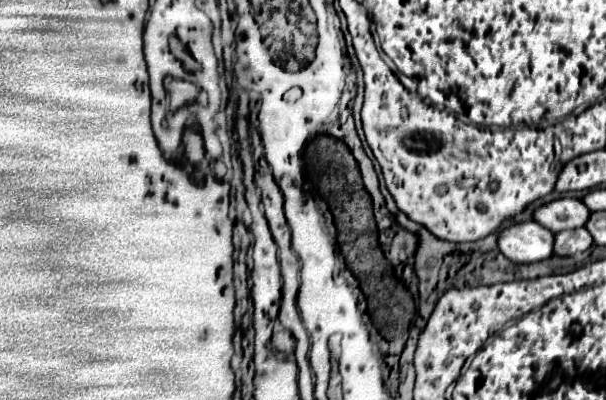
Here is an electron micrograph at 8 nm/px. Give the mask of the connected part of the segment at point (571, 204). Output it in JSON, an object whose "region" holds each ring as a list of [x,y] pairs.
{"region":[[[563,197],[537,207],[533,219],[543,227],[547,227],[549,231],[559,233],[563,229],[583,227],[587,223],[587,213],[589,209],[579,199]]]}

